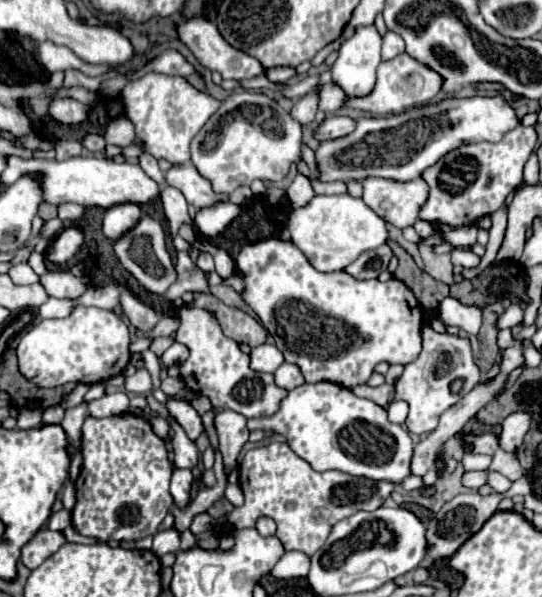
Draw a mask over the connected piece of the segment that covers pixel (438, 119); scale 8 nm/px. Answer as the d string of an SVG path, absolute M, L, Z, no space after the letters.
M504 95L444 99L436 105L424 105L388 117L362 117L356 129L340 139L320 141L316 155L318 181L364 181L366 177L384 177L392 181L412 181L440 157L460 145L480 141L500 141L504 133L518 125L512 105Z

